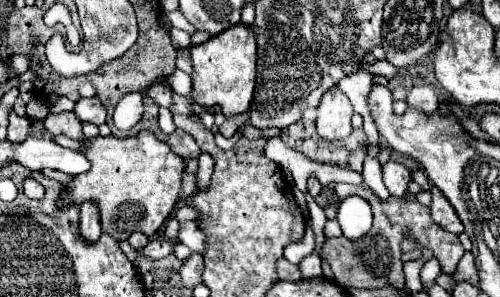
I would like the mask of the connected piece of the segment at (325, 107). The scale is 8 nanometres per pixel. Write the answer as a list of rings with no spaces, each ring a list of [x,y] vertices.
[[[331,88],[323,94],[317,106],[317,132],[325,140],[341,140],[351,134],[353,106],[349,98],[339,90]]]

